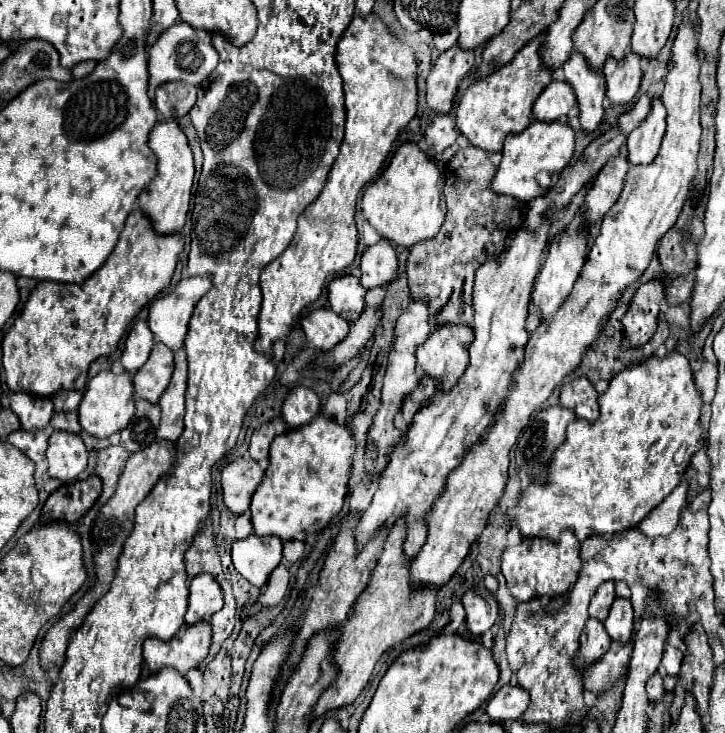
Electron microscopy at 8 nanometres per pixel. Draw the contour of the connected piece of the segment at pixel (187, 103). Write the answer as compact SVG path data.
M164 82L156 90L154 104L166 118L186 116L196 102L196 88L186 82Z

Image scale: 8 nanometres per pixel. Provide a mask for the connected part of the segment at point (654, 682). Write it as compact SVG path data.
M654 672L654 674L650 676L650 680L646 682L646 692L648 692L648 698L650 698L652 702L662 700L662 696L664 696L664 686L662 686L662 674L660 674L660 672Z

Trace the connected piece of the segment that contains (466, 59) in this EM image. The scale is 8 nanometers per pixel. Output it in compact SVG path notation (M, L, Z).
M458 44L438 56L426 80L426 102L432 112L448 114L456 102L462 78L474 68L474 52L458 50Z

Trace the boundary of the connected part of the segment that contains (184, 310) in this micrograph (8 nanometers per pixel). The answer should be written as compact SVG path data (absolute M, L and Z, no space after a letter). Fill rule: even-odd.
M194 276L178 282L176 290L158 298L150 306L148 326L152 334L166 344L172 352L184 346L184 338L188 332L188 322L194 312L198 300L210 290L208 276Z

